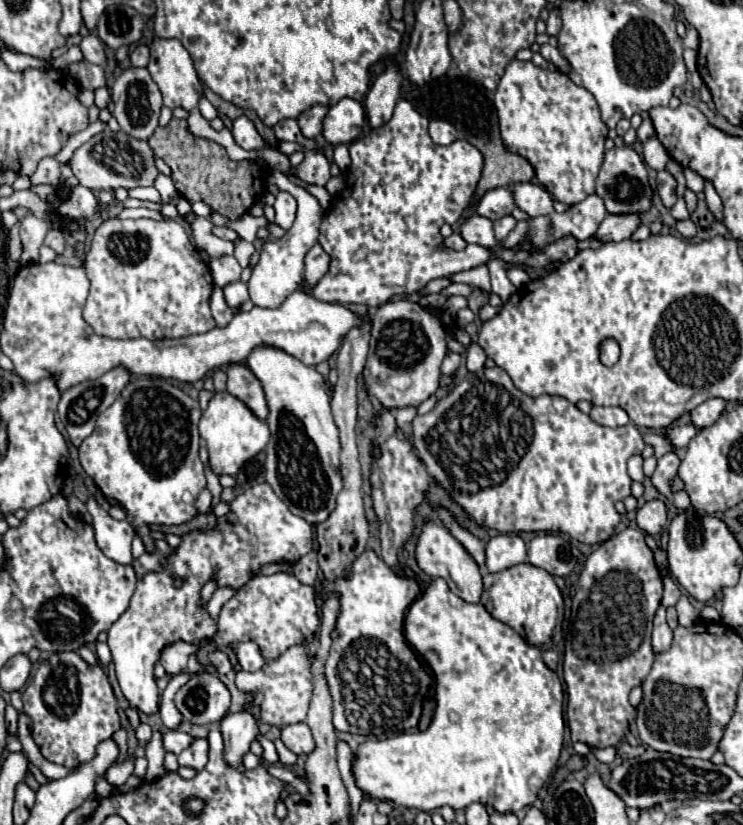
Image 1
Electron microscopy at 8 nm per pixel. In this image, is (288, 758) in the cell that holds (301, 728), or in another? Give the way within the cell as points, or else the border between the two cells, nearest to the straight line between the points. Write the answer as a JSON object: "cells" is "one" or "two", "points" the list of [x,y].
{"cells":"two","points":[[278,737],[285,743],[285,746],[287,746],[287,748],[289,748],[291,752],[294,752],[300,758]]}

